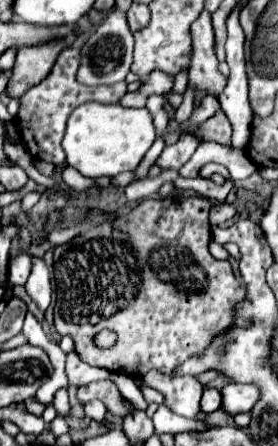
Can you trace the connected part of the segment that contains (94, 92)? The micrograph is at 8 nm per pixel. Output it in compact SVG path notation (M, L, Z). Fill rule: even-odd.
M65 47L49 77L43 79L39 85L31 87L19 105L17 111L17 121L19 121L19 129L21 129L21 137L23 143L29 145L31 155L35 155L37 159L43 159L51 165L63 165L65 157L63 157L63 149L61 149L61 139L65 133L65 123L71 115L71 111L87 101L99 101L99 103L119 103L119 99L127 93L127 83L115 83L115 85L95 85L95 87L87 87L81 85L77 81L77 69L79 69L79 61L81 61L81 51L75 47ZM31 139L35 141L35 147L31 147Z

